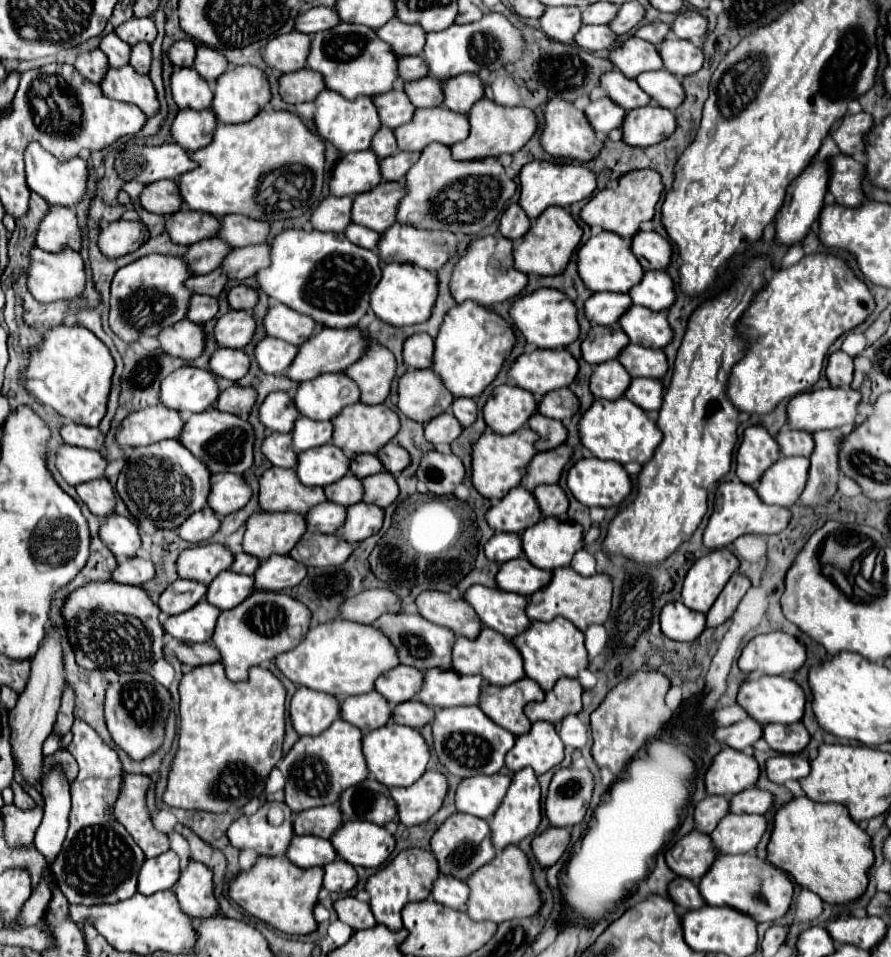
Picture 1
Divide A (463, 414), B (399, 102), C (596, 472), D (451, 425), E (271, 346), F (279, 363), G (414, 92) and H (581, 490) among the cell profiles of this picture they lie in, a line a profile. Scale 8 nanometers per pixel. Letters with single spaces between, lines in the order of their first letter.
A
B
C H
D
E F
G

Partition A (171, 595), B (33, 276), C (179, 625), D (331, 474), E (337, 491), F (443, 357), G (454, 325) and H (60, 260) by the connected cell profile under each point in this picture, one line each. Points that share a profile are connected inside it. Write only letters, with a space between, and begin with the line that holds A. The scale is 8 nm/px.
A
B H
C
D
E
F G

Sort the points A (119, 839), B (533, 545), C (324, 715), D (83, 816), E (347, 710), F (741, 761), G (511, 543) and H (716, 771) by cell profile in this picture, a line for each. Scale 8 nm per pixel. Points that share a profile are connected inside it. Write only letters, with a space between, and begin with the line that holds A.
A D
B
C
E
F H
G

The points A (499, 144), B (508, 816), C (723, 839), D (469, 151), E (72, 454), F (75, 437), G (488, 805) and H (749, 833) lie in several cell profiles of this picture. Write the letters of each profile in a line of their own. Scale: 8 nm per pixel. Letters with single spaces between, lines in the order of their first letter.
A D
B
C H
E
F
G

